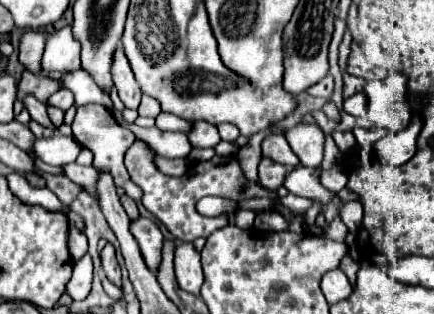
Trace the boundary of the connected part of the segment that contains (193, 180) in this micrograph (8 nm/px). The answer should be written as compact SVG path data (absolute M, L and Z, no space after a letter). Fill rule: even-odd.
M137 139L129 147L129 151L125 155L125 167L131 175L131 181L143 189L143 201L141 203L145 205L145 209L149 213L153 213L153 217L159 219L175 239L179 239L183 243L191 243L197 237L207 239L213 231L217 231L225 225L233 225L233 215L237 209L225 211L223 215L217 215L217 217L203 217L197 213L195 203L205 195L217 195L217 197L231 199L231 201L239 203L241 193L245 191L245 185L249 185L251 181L243 175L243 169L239 165L237 157L211 159L205 163L195 163L187 169L187 173L183 177L167 177L155 169L151 155L145 149L135 149L135 145L145 145L145 143Z

